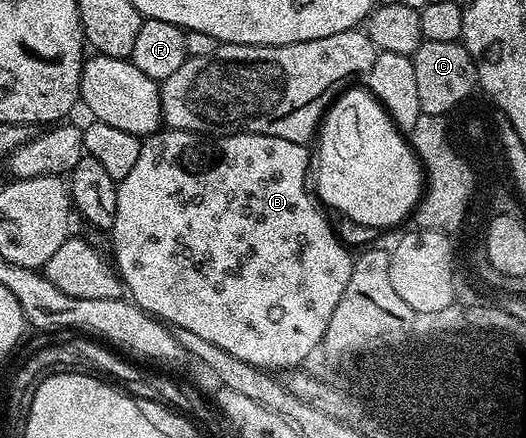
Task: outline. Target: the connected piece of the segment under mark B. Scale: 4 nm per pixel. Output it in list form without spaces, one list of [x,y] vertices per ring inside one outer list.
[[[170,128],[160,129],[158,132],[150,135],[143,142],[141,148],[141,156],[137,156],[137,165],[129,171],[129,176],[125,176],[118,182],[119,191],[117,192],[117,216],[113,228],[109,231],[111,238],[111,246],[115,249],[115,262],[113,261],[114,269],[117,271],[118,277],[121,279],[126,293],[129,295],[130,301],[136,306],[146,310],[148,314],[162,320],[164,323],[170,324],[172,327],[180,326],[181,328],[189,329],[194,334],[201,336],[204,340],[209,340],[210,344],[217,344],[219,348],[223,348],[225,352],[231,353],[239,360],[248,362],[249,365],[260,367],[267,372],[277,372],[275,370],[290,371],[292,368],[300,367],[309,352],[316,348],[318,342],[322,339],[322,334],[327,330],[329,320],[333,316],[333,308],[337,308],[337,300],[341,300],[341,292],[345,292],[345,284],[349,284],[349,276],[351,275],[351,264],[353,254],[348,247],[340,242],[335,234],[335,227],[322,214],[320,203],[313,197],[312,191],[309,189],[309,170],[307,174],[307,165],[312,165],[313,158],[307,155],[308,147],[301,142],[293,140],[281,140],[281,136],[265,136],[264,134],[237,134],[234,132],[224,133],[222,136],[208,136],[193,130],[173,130]]]

